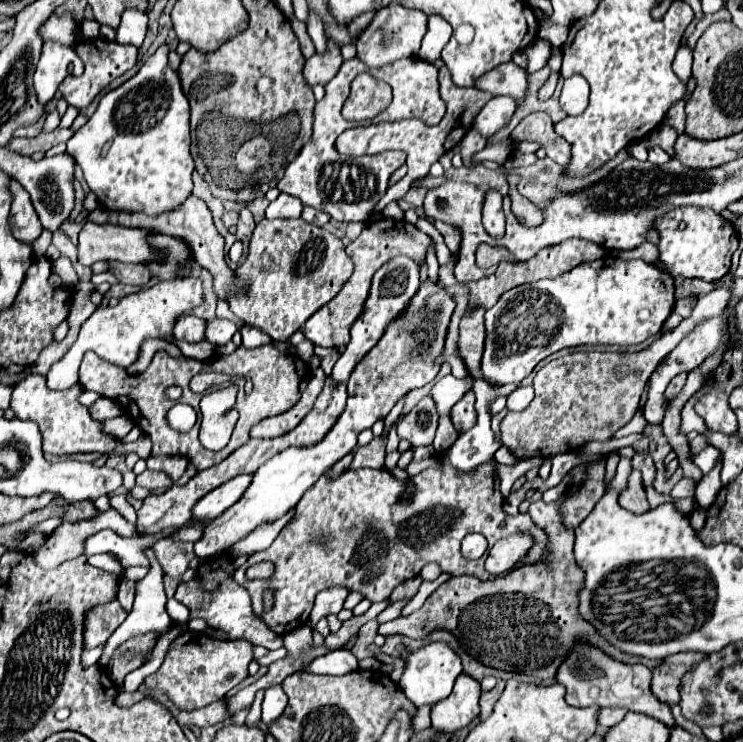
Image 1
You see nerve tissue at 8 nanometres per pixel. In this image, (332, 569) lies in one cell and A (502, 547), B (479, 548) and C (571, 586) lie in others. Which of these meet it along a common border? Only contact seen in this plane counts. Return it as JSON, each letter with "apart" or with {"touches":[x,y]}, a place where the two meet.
{"A":{"touches":[515,534]},"B":{"touches":[464,537]},"C":{"touches":[544,534]}}

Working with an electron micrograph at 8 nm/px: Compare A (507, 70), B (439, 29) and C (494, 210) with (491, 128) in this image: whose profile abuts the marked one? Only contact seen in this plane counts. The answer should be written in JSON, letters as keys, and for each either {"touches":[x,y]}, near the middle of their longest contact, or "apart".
{"A":{"touches":[507,96]},"B":"apart","C":"apart"}

